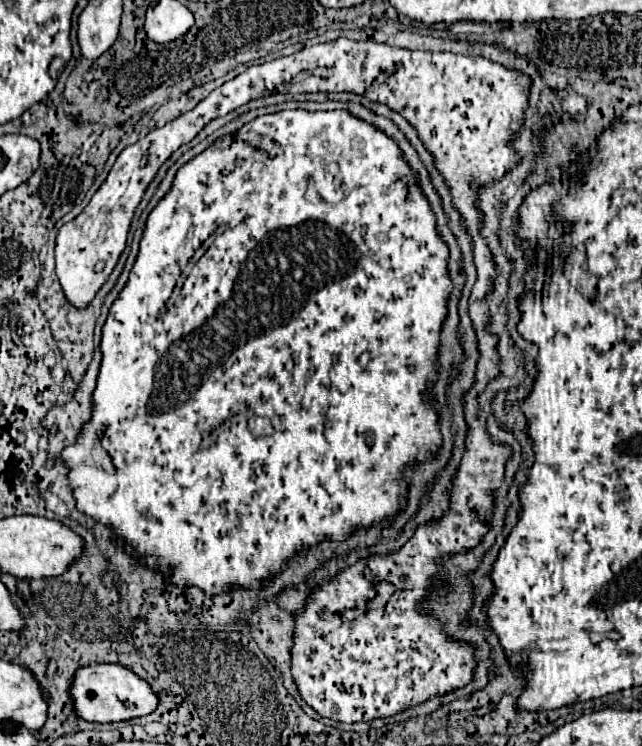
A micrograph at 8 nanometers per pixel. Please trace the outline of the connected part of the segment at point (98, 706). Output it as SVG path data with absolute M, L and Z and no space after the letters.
M90 664L76 670L68 692L72 696L72 708L80 718L102 724L120 722L150 714L156 708L158 696L154 696L150 684L134 676L134 672L130 672L128 668L118 668L118 666L120 664Z

